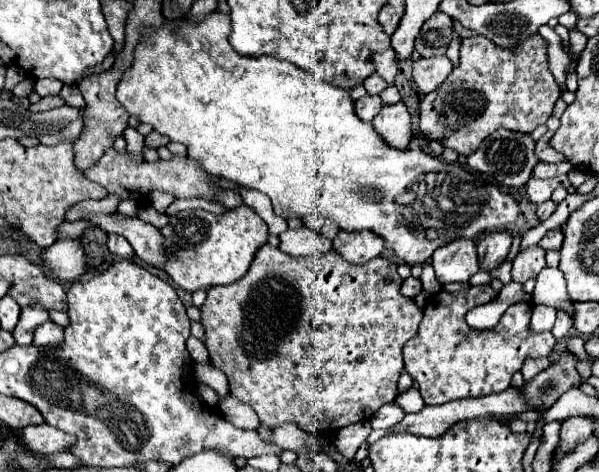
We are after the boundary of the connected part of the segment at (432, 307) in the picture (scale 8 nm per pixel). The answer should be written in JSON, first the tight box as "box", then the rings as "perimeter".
{"box":[402,286,556,406],"perimeter":[[[470,286],[466,292],[456,294],[446,290],[434,294],[424,308],[418,336],[402,348],[404,370],[418,384],[418,390],[428,406],[502,392],[510,386],[512,374],[522,368],[526,358],[540,358],[552,352],[556,338],[550,332],[528,332],[532,306],[524,302],[512,304],[492,330],[470,328],[464,320],[466,312],[484,302],[486,286]]]}

